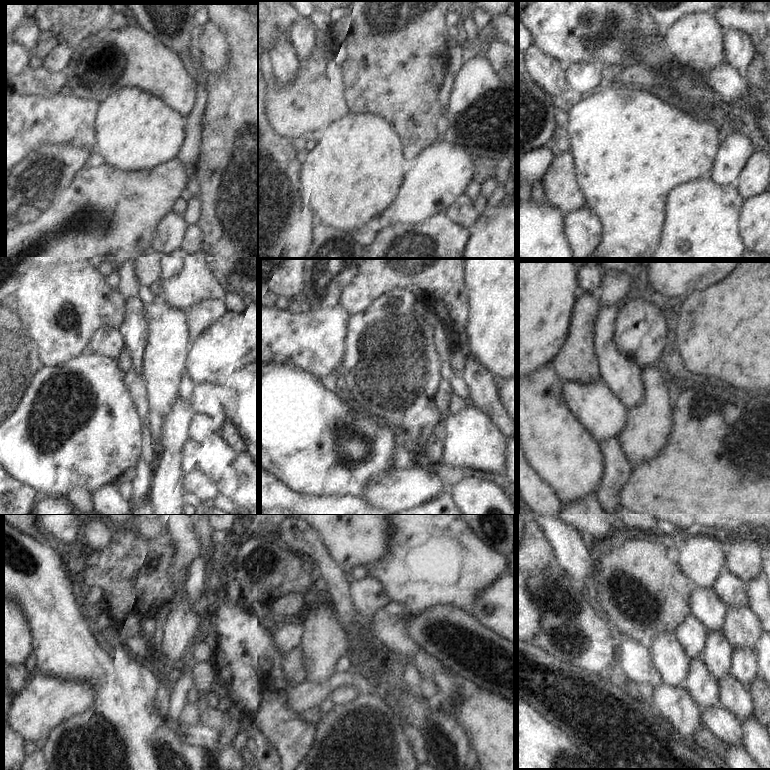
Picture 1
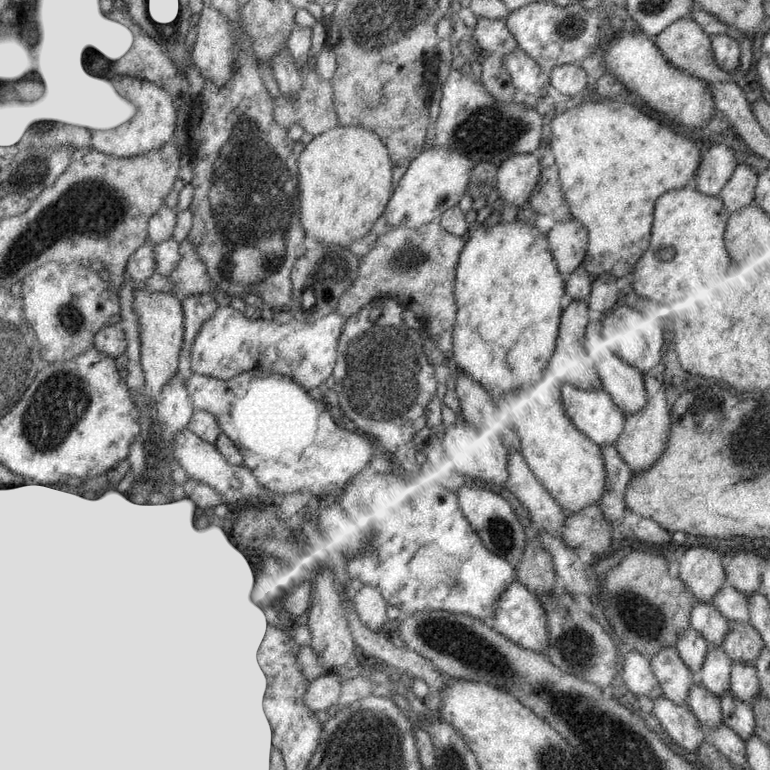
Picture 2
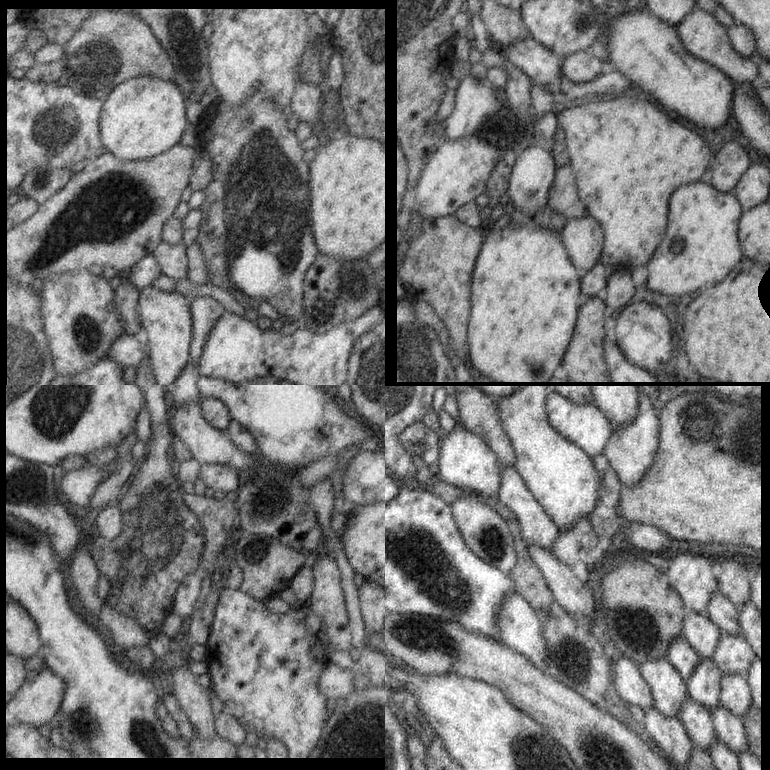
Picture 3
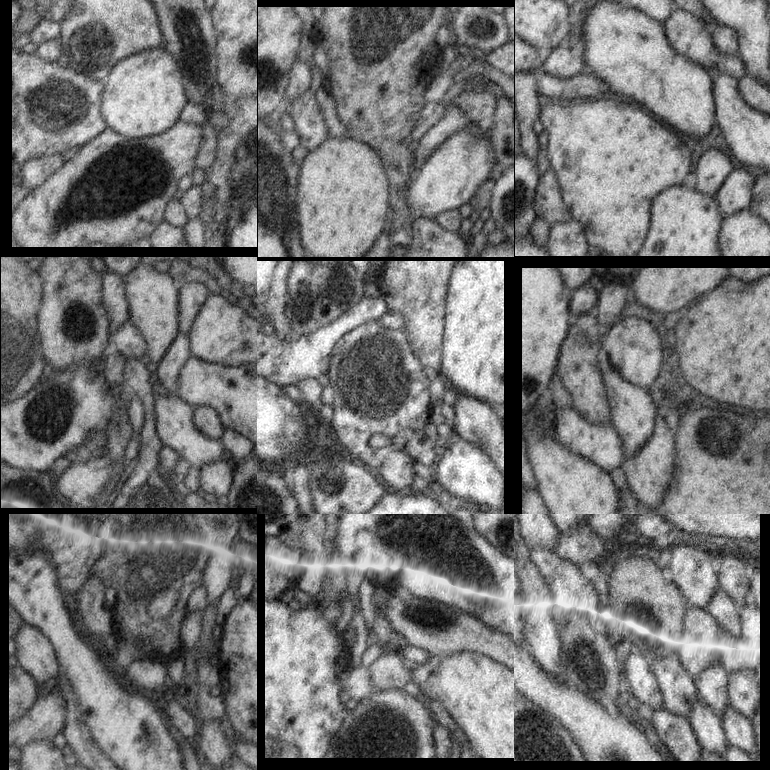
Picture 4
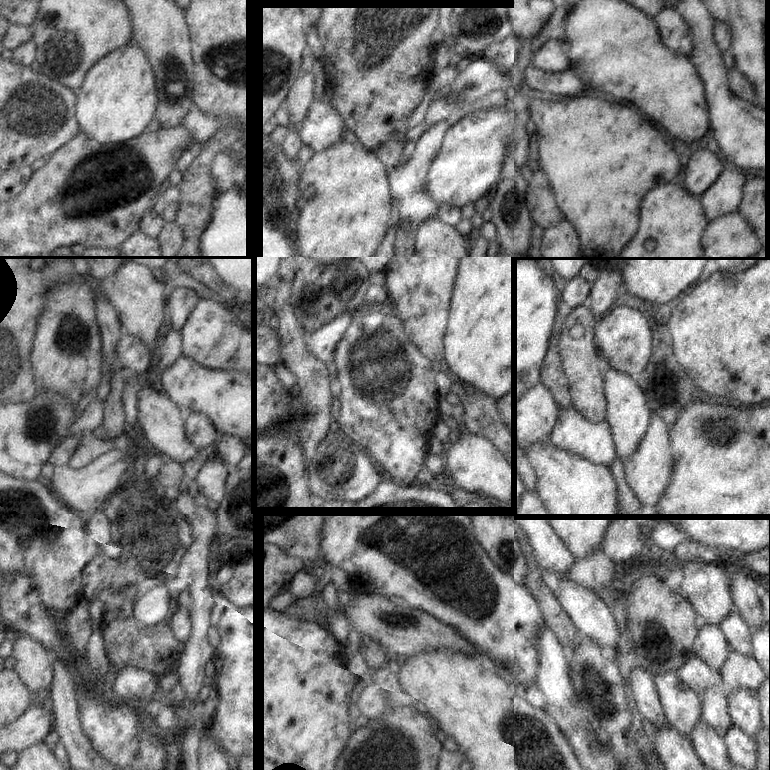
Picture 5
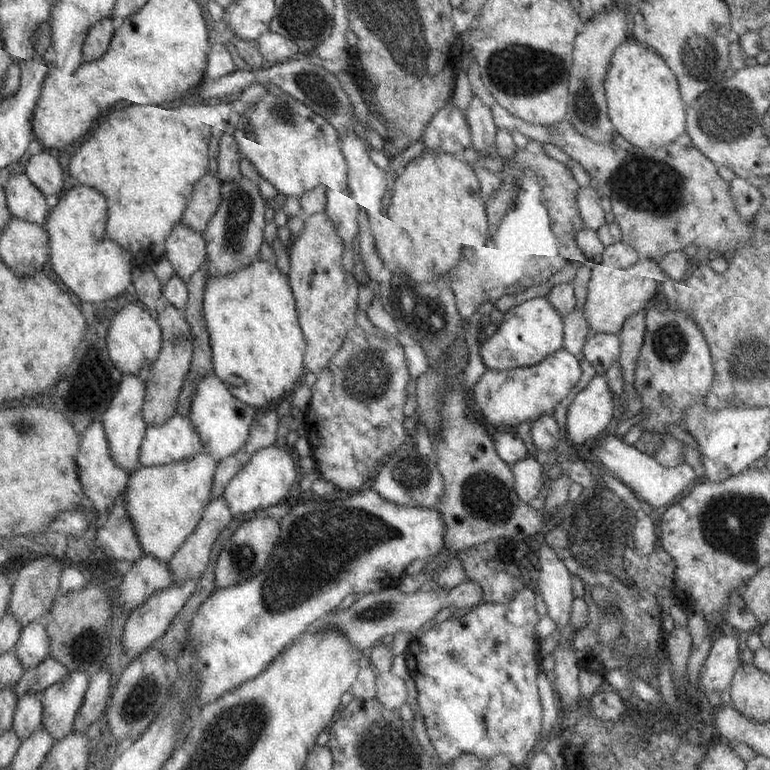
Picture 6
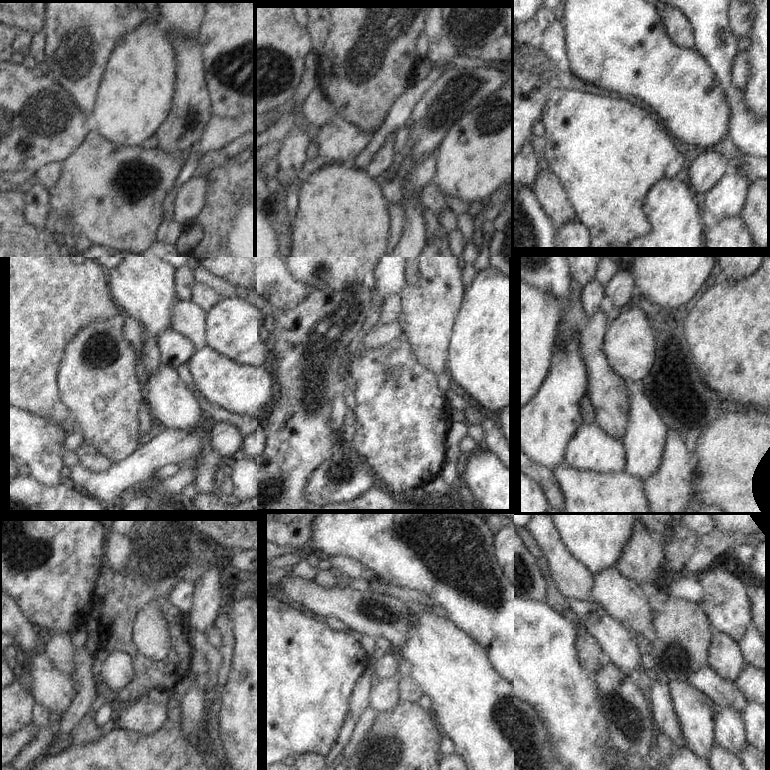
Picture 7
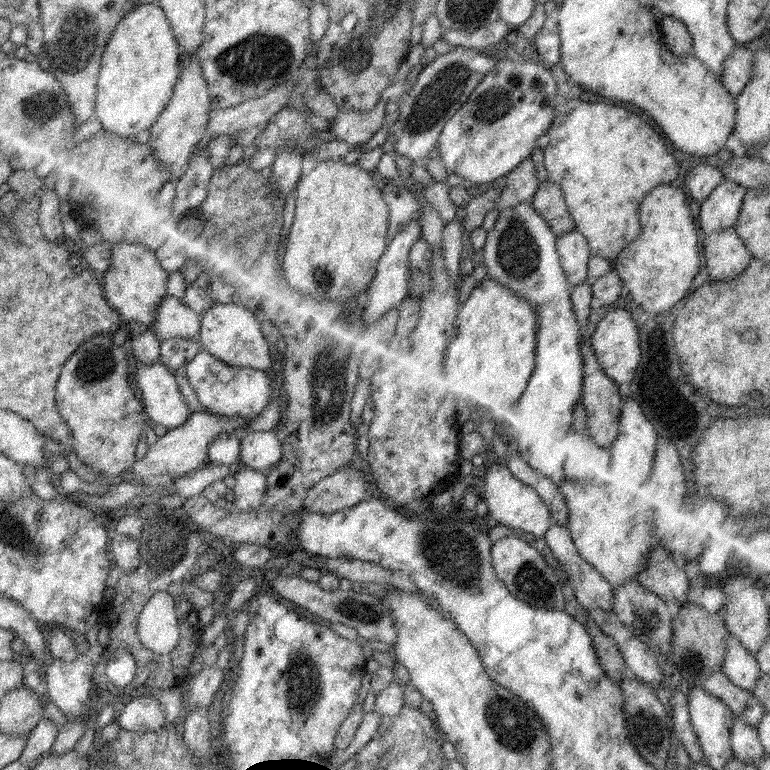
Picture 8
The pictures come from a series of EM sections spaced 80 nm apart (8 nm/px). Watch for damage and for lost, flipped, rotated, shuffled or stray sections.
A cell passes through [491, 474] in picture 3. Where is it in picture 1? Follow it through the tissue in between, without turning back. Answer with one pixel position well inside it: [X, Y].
[470, 440]

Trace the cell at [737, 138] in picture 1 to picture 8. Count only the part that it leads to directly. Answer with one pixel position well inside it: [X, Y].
[700, 182]

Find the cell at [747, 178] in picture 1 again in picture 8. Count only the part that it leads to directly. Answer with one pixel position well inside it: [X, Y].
[719, 210]

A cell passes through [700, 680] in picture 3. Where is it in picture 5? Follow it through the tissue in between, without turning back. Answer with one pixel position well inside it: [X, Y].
[714, 708]

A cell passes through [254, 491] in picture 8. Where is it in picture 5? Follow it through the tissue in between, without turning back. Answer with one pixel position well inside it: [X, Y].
[211, 480]

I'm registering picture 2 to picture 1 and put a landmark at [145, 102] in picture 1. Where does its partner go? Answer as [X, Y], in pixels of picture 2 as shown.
[138, 93]

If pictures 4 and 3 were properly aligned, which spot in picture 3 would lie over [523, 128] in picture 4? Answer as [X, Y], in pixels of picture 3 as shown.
[539, 127]

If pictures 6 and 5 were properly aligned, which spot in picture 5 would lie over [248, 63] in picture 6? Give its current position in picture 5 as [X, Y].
[520, 55]

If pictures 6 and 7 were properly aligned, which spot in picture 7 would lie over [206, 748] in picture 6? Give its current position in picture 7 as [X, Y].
[546, 753]

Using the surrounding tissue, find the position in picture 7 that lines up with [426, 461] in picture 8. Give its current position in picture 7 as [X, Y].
[415, 453]

